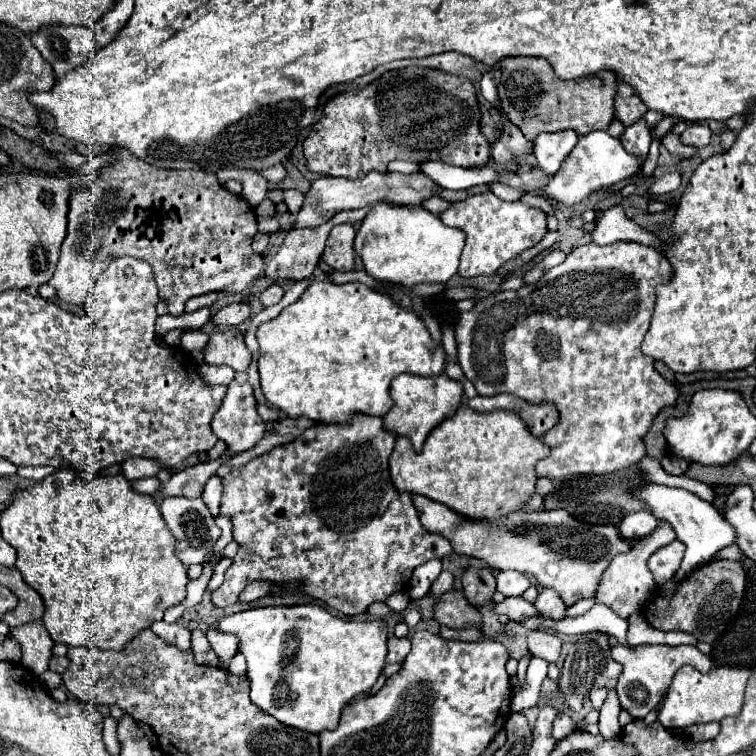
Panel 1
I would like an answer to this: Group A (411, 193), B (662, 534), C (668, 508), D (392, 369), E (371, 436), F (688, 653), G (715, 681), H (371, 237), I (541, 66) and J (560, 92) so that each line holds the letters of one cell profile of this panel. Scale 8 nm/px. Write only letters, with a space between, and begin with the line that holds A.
A
B
C
D
E
F
G
H
I J

